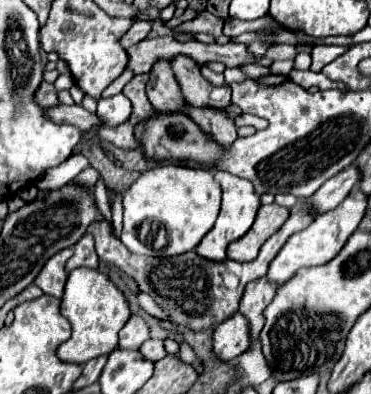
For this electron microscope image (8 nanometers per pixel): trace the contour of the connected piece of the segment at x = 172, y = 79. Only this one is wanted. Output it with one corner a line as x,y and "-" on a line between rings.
160,60
152,68
150,82
146,86
146,96
158,114
170,114
170,112
186,114
186,108
182,108
182,104
186,104
186,100
178,88
176,76
166,60

